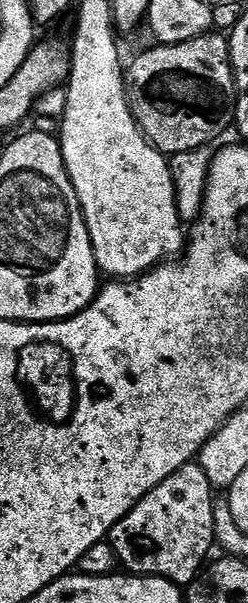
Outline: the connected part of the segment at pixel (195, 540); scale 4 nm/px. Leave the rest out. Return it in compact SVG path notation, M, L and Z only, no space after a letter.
M197 463L186 465L168 475L116 527L108 538L116 551L118 564L127 574L163 577L179 587L189 587L199 580L198 572L207 564L210 548L215 548L214 503L216 490Z

